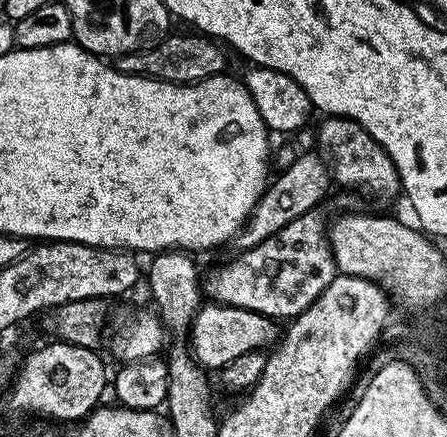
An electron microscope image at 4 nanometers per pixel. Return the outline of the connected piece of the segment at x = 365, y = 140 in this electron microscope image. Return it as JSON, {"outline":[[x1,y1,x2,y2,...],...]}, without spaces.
{"outline":[[328,116,323,123,317,126,317,150,327,163,331,177,336,183,348,186,351,190,360,190,363,194,372,194,375,198,400,197,401,187,399,173,389,160,385,148,361,128,352,118,337,118]]}

